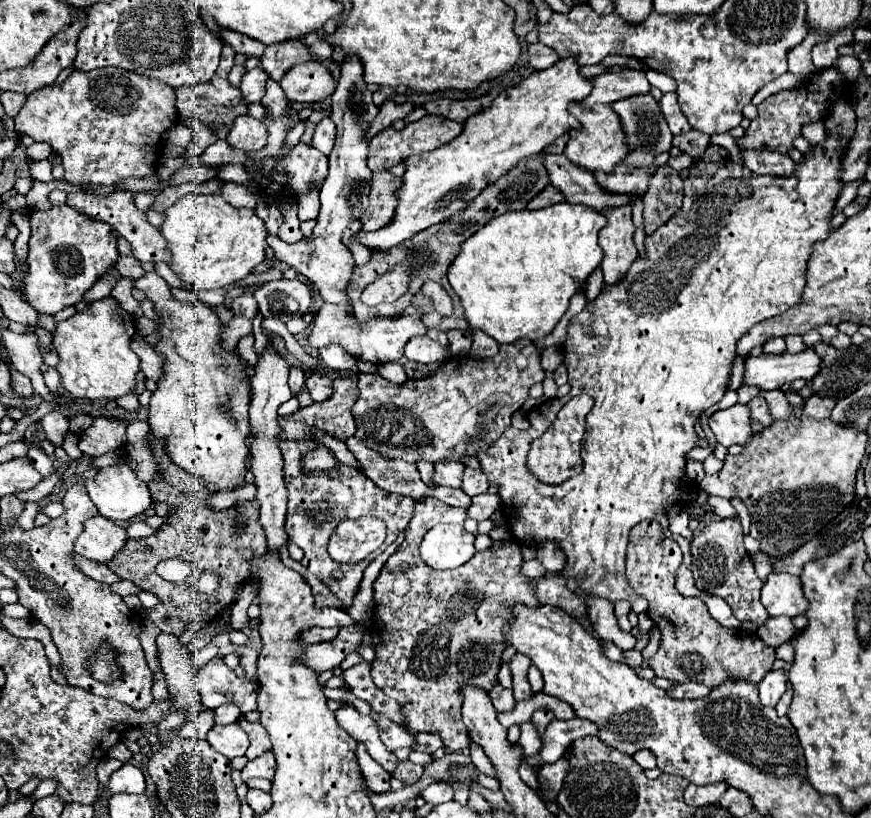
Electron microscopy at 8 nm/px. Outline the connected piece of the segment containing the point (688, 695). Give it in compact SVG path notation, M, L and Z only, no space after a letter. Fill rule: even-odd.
M678 683L678 685L672 685L666 692L672 699L694 700L706 697L711 690L702 683Z

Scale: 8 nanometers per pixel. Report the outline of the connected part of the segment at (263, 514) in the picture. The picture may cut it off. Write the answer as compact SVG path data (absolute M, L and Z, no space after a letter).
M268 343L266 349L260 355L260 361L254 369L254 375L250 379L252 385L252 395L250 395L250 451L252 451L252 461L250 469L254 473L254 483L256 483L256 499L260 501L260 525L266 531L268 547L272 551L278 551L280 545L288 541L286 531L284 531L284 519L286 519L286 501L288 501L288 491L284 485L284 461L282 453L278 447L278 433L282 433L282 427L278 425L278 407L286 403L292 393L288 387L288 369L290 365L282 355L276 353L274 345Z

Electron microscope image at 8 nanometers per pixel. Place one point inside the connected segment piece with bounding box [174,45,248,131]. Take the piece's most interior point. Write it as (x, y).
(213, 105)

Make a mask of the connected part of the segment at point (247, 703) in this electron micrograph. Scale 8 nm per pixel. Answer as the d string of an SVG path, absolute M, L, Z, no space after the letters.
M214 657L196 671L194 683L198 685L202 705L216 709L226 701L232 701L240 707L242 713L256 709L256 689L258 685L248 679L240 679L232 669L224 665L222 659Z

